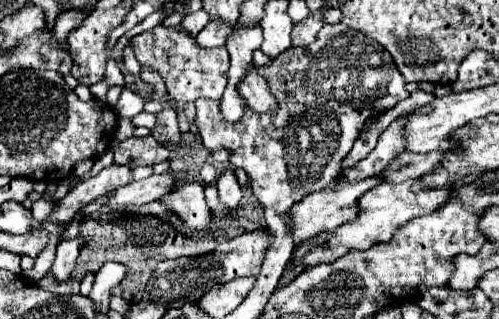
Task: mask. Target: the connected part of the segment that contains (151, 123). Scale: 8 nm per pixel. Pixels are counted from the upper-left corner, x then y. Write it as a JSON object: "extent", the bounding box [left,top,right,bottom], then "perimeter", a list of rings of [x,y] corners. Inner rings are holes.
{"extent":[132,112,156,132],"perimeter":[[[142,112],[142,114],[134,116],[132,122],[134,122],[134,126],[146,126],[146,128],[150,128],[150,132],[154,132],[154,126],[156,126],[156,114]]]}

